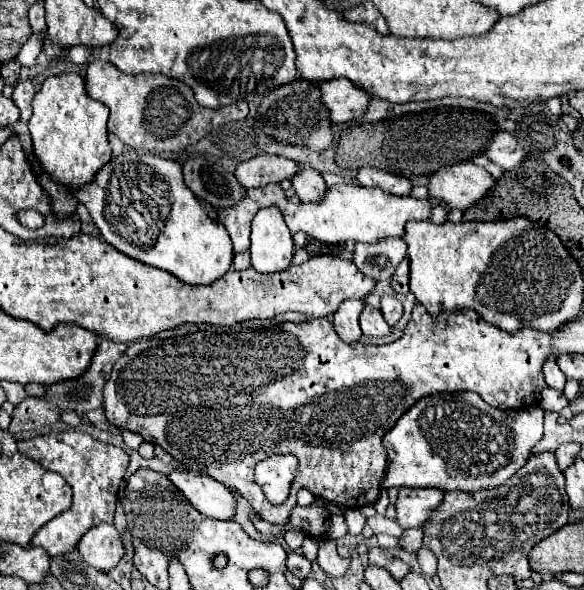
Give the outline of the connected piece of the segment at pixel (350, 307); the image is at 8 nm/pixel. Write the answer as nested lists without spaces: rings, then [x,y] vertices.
[[[346,300],[340,304],[340,308],[336,310],[334,320],[332,320],[334,330],[340,336],[340,340],[344,340],[348,344],[360,340],[362,330],[358,324],[358,318],[360,318],[362,308],[364,308],[362,300]]]

